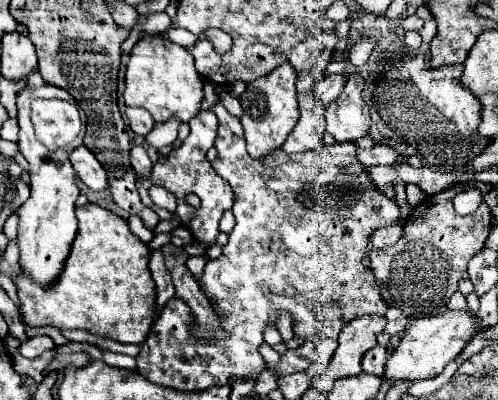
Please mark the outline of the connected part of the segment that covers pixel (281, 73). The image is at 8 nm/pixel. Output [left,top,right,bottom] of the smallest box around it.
[240,64,300,158]

